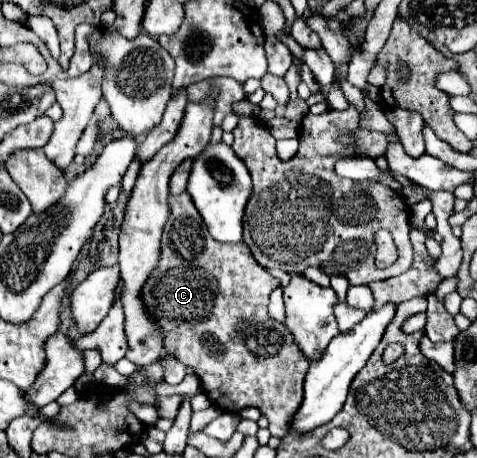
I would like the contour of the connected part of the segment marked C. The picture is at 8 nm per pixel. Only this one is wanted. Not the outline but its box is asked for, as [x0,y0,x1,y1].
[141,193,309,438]

